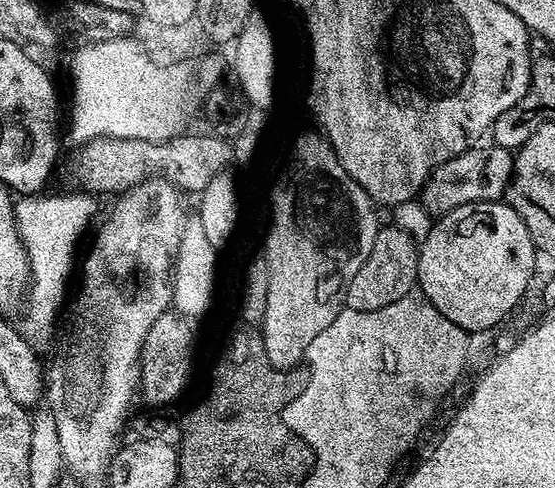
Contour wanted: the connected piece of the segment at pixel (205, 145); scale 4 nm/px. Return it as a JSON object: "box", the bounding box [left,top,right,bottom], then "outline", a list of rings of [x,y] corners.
{"box":[77,131,233,195],"outline":[[[200,131],[189,133],[186,137],[168,137],[165,141],[96,137],[94,141],[86,141],[78,148],[81,150],[77,153],[77,177],[93,195],[116,195],[148,177],[162,177],[178,191],[197,195],[217,173],[230,168],[228,165],[233,161],[233,149],[229,145],[232,144],[226,138],[207,137]]]}

